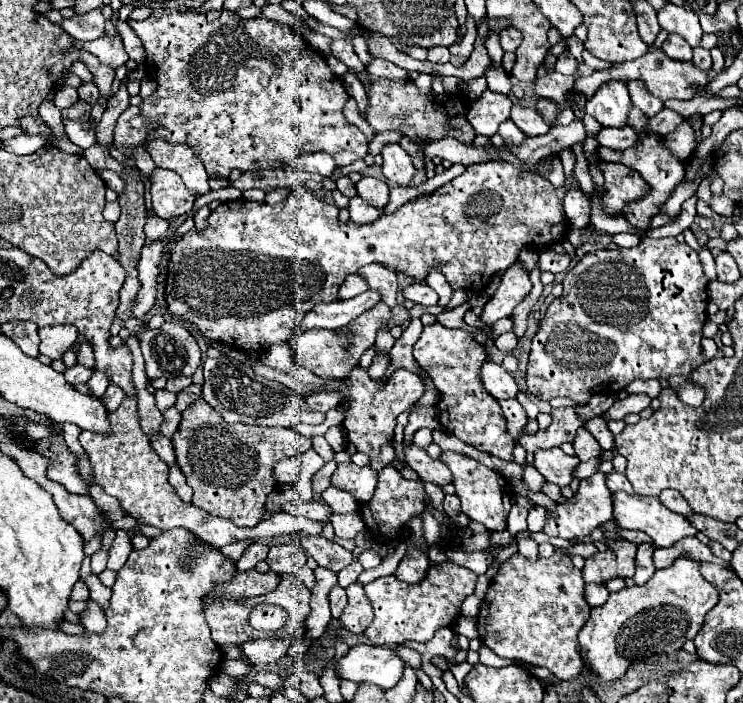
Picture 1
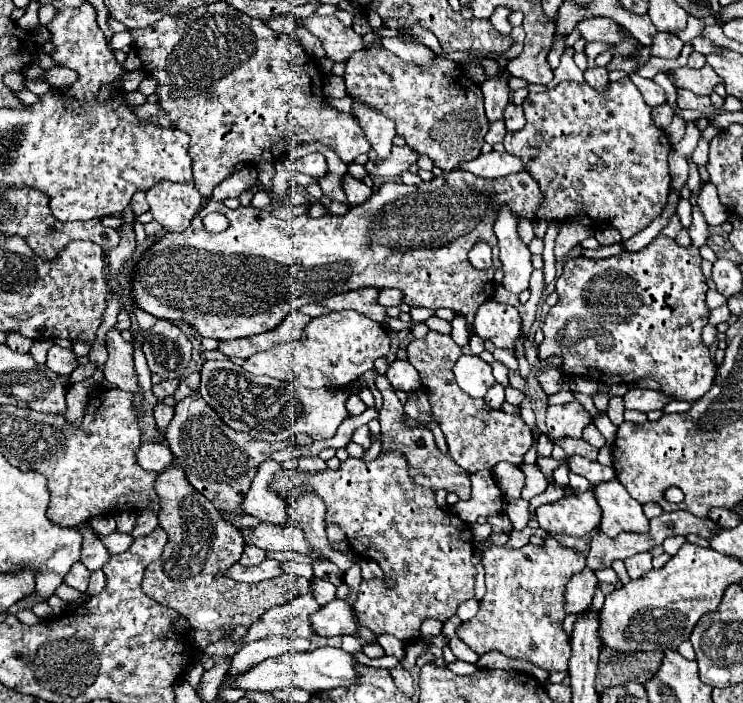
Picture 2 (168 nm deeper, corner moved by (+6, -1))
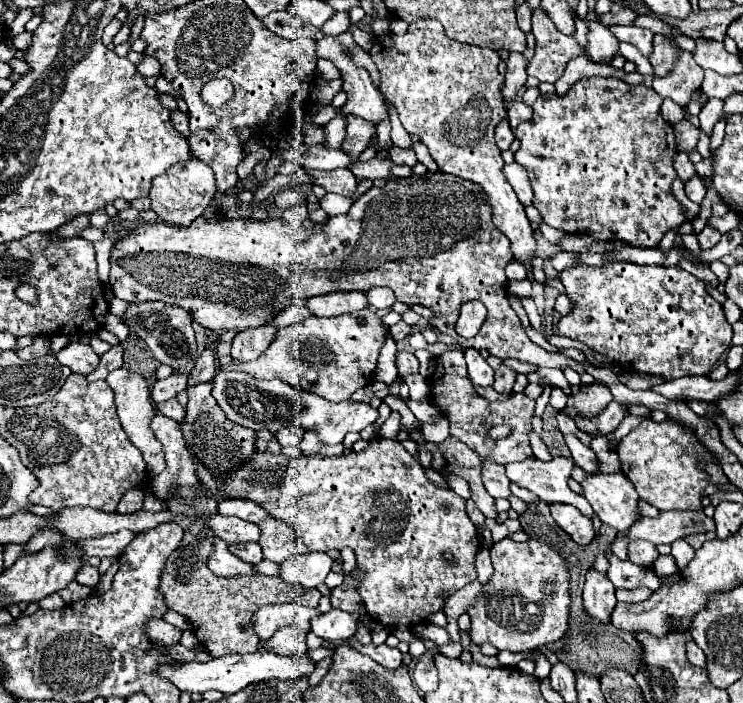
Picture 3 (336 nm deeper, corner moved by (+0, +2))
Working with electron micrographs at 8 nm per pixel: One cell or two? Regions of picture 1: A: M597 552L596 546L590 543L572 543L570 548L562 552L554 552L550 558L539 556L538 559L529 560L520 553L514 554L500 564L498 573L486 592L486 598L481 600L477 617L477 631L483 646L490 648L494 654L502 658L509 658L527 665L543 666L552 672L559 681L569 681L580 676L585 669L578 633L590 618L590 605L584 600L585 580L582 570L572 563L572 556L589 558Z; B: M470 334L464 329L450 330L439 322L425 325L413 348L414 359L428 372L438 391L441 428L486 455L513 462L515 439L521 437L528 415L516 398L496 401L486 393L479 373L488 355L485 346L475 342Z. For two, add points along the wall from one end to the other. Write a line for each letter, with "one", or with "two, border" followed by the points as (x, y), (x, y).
A: one
B: two, border (497, 401), (506, 420), (507, 431), (515, 438)

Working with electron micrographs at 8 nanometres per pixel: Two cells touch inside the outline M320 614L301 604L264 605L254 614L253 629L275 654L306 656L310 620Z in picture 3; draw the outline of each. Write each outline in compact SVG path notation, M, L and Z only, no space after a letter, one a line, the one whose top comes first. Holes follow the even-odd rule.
M301 604L264 605L254 614L253 629L260 641L265 643L282 627L294 626L310 631L310 620L320 614L316 608L301 606Z
M294 626L282 627L265 644L268 650L278 655L306 656L307 631Z

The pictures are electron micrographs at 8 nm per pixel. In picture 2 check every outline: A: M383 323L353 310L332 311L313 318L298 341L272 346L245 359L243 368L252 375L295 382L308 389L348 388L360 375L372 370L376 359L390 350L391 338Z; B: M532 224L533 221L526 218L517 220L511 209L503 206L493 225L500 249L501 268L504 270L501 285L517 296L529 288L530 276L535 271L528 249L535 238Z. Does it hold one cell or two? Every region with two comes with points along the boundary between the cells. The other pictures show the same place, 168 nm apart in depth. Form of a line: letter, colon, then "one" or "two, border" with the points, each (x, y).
A: one
B: two, border (517, 220), (517, 235), (527, 246)

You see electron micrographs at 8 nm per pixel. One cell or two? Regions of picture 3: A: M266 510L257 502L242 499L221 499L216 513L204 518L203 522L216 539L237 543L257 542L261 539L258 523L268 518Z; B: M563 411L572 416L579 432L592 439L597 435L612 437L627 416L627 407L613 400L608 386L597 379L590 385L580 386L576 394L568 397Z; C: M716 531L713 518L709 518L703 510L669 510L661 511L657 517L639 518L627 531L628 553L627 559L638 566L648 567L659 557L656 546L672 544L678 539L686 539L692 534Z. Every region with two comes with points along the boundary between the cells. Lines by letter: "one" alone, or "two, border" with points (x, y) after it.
A: two, border (216, 513), (241, 517), (252, 521), (256, 525)
B: two, border (612, 401), (591, 417), (579, 413), (573, 419)
C: two, border (628, 542), (630, 540), (646, 539), (656, 545)

